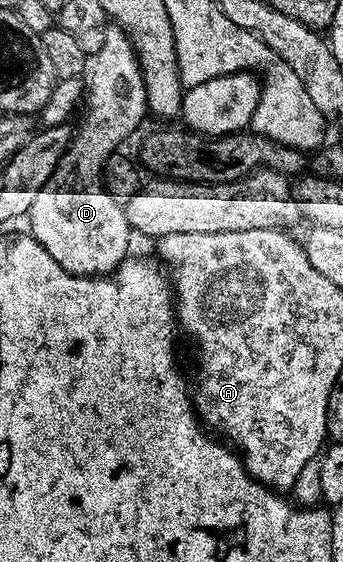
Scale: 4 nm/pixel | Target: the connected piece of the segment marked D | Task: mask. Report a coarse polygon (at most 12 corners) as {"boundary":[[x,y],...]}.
{"boundary":[[121,28],[91,61],[80,129],[26,223],[71,276],[134,233],[104,164],[149,115]]}

